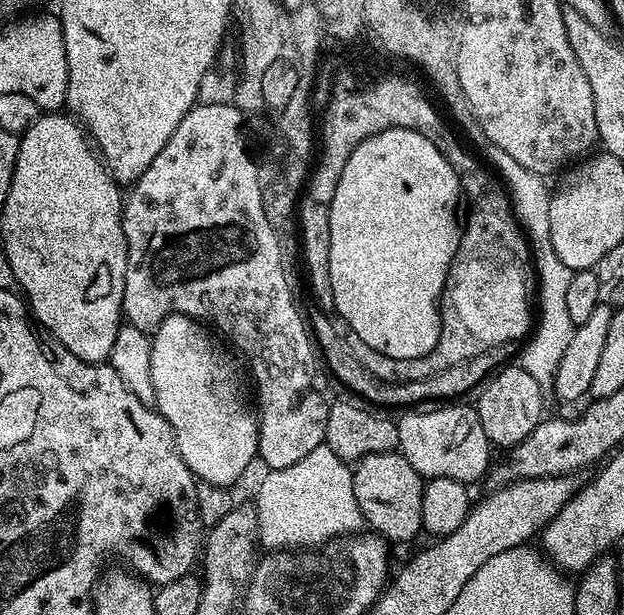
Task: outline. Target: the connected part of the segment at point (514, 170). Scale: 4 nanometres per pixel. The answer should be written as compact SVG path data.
M489 145L487 150L489 160L500 165L500 174L505 182L503 185L516 220L528 239L530 258L538 279L538 321L535 323L534 333L523 343L524 351L518 358L518 365L530 372L534 380L548 384L556 374L558 360L562 360L562 352L566 352L566 344L570 344L574 329L570 312L566 308L566 291L570 289L570 276L574 271L566 268L562 260L558 260L558 252L554 252L554 244L550 240L550 186L544 183L547 181L541 175L530 172L530 168L522 168L522 164L518 164L518 160L513 160L507 152L502 152L502 148Z

